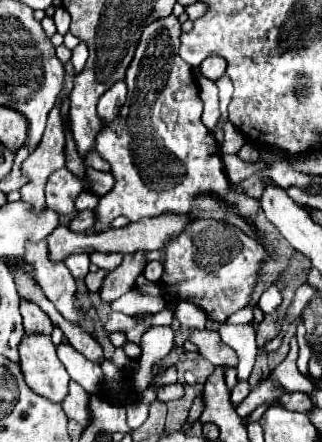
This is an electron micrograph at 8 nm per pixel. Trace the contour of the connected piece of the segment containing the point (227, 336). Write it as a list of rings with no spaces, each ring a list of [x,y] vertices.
[[[223,324],[219,328],[219,334],[221,334],[221,340],[227,346],[231,346],[239,356],[239,364],[237,364],[238,381],[247,380],[251,370],[253,370],[255,358],[257,358],[257,344],[255,344],[253,324],[239,324],[239,326]]]

